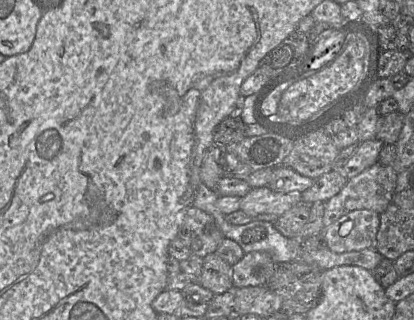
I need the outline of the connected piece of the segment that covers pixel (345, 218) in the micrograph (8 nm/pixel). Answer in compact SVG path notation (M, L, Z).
M357 209L348 212L325 227L322 235L326 247L335 253L372 248L379 228L379 214Z

